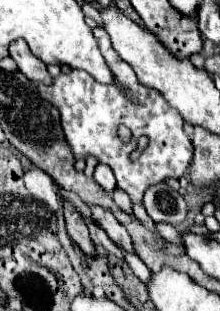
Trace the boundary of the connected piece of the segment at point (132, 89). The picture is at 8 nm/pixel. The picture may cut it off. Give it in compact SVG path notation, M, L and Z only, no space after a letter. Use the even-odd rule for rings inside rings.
M95 28L93 34L115 82L101 84L83 70L71 70L71 74L59 74L57 78L53 78L53 84L49 86L37 84L37 92L43 100L47 100L59 110L63 136L73 156L75 158L93 156L99 162L111 166L117 178L117 188L127 192L133 204L139 204L143 200L143 192L149 186L159 184L165 178L181 178L187 172L193 160L193 144L183 130L181 114L173 110L157 90L137 82L133 68L127 62L123 62L111 48L111 40L105 34L105 30ZM143 122L147 122L147 126ZM119 124L125 124L133 130L135 142L123 144L119 140L117 136ZM145 132L149 144L141 150L141 156L135 162L131 162L129 154L137 148L137 140L145 136Z

